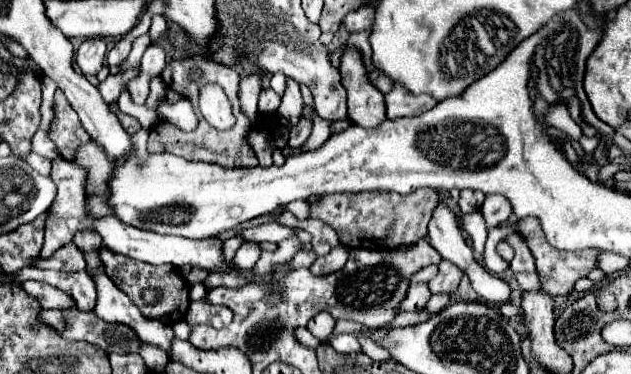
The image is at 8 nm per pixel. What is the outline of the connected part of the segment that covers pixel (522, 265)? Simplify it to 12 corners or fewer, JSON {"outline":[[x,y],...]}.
{"outline":[[520,235],[504,241],[514,249],[510,269],[514,273],[536,273],[534,257]]}

